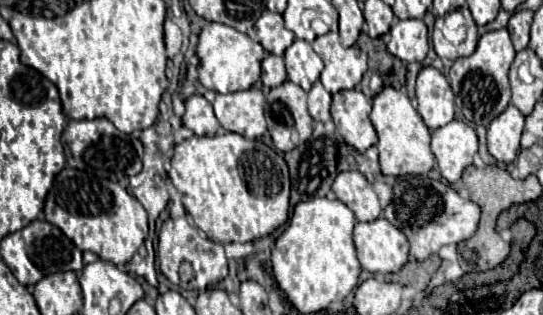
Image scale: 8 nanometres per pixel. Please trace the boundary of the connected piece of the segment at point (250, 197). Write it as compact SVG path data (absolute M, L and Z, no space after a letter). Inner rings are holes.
M223 133L223 135L213 135L213 137L189 137L189 139L183 139L181 143L175 145L175 153L171 157L171 167L169 167L169 177L173 181L173 185L177 187L179 193L183 193L183 205L187 209L187 213L191 215L193 223L207 233L209 239L217 241L217 243L233 243L233 241L239 241L239 243L247 243L247 241L253 241L253 239L259 239L263 235L269 235L271 231L275 231L277 227L281 227L285 221L287 221L287 215L289 215L289 169L287 169L287 163L285 159L275 153L273 149L269 149L263 141L251 141L251 139L245 139L243 135L239 133Z

